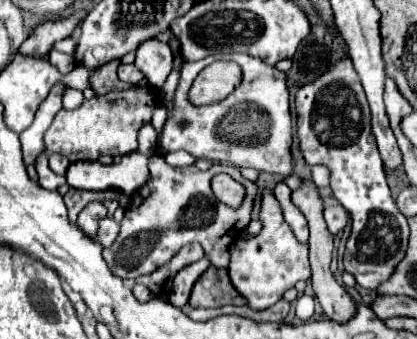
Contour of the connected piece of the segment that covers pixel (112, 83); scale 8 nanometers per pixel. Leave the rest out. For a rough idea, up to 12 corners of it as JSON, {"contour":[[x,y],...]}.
{"contour":[[110,61],[90,75],[96,95],[132,89],[116,75],[120,61]]}

